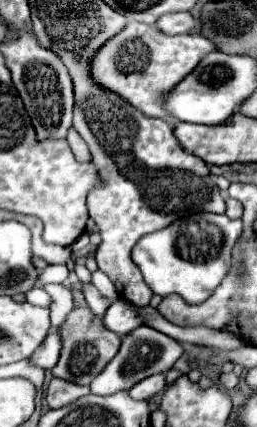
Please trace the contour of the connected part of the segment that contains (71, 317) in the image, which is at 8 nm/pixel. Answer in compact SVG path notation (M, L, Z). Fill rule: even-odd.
M73 307L63 325L57 329L57 333L61 337L63 347L61 357L53 367L53 375L79 385L89 385L101 373L101 369L117 355L117 349L121 345L121 337L105 329L103 321L89 313L89 307Z

